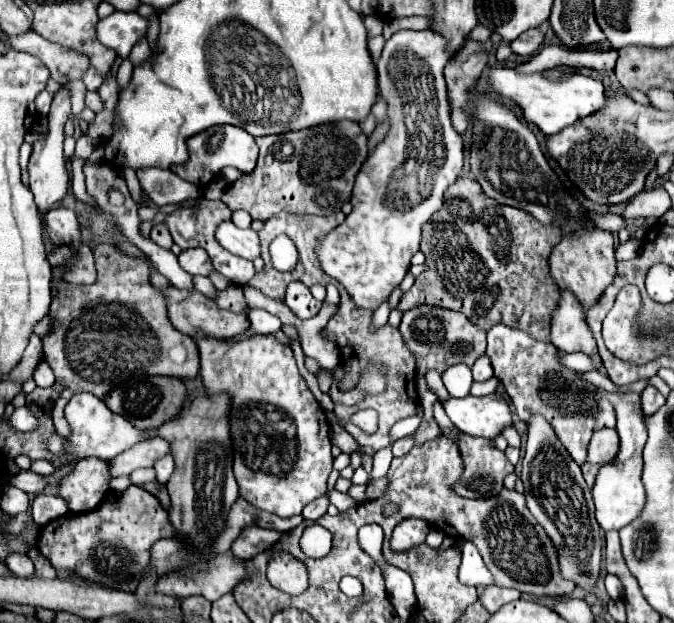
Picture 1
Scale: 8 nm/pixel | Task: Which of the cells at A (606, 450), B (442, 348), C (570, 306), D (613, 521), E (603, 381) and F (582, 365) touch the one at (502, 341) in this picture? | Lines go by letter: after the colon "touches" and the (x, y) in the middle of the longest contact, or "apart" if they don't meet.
A: touches (591, 438)
B: touches (486, 341)
C: touches (555, 347)
D: touches (611, 403)
E: touches (587, 380)
F: touches (569, 367)

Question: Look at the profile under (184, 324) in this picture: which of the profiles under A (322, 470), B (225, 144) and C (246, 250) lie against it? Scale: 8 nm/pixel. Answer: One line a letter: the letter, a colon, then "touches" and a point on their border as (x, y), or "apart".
A: touches (211, 338)
B: apart
C: apart

